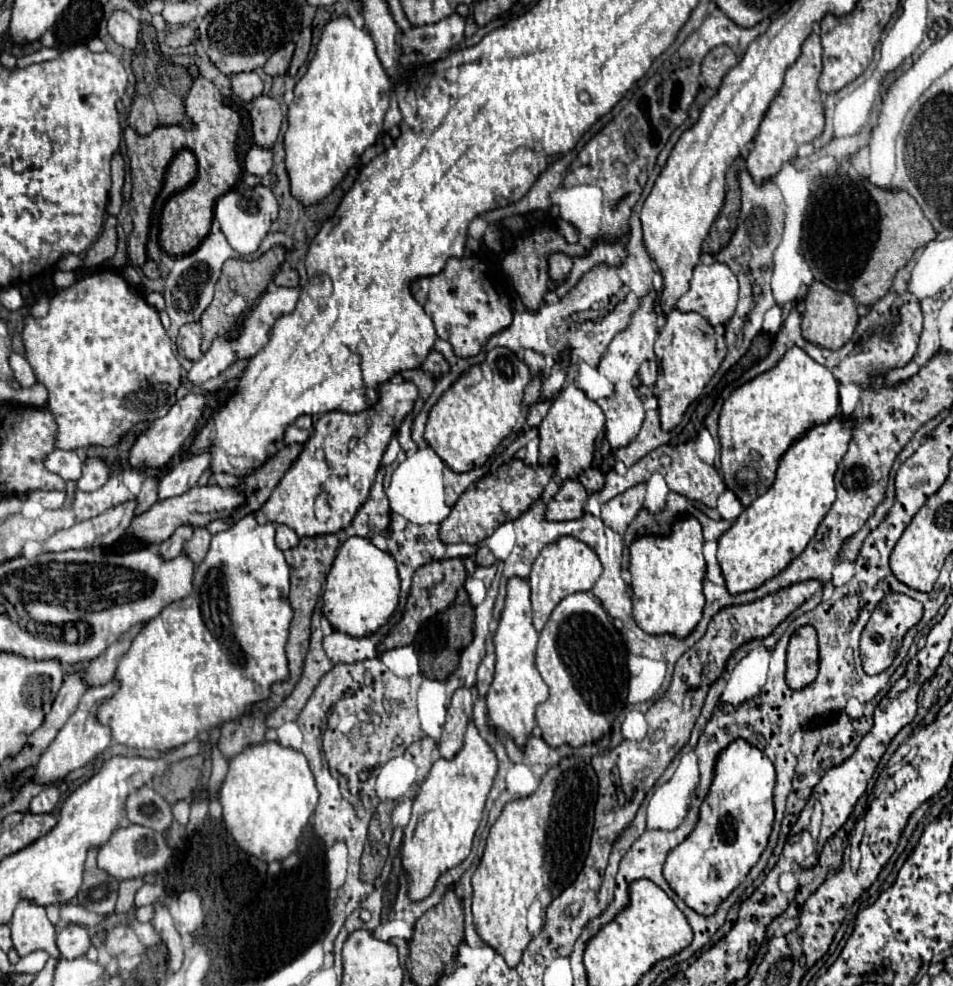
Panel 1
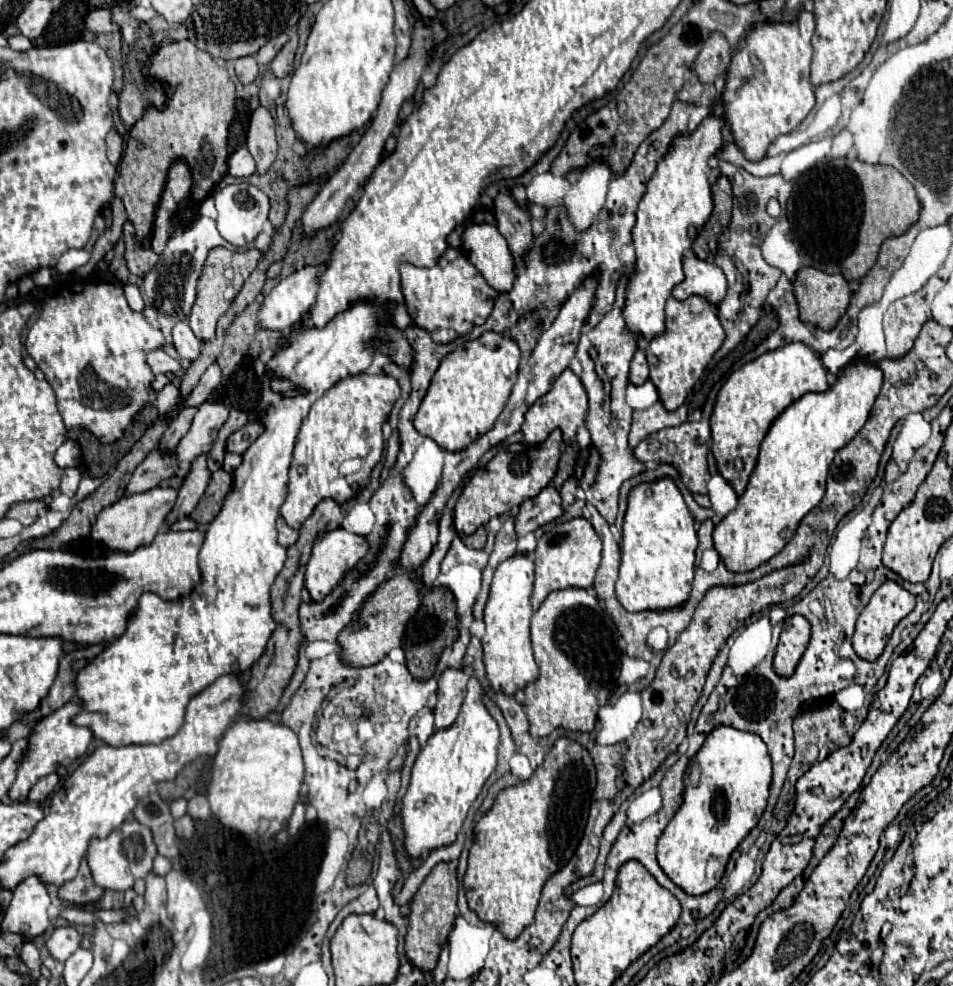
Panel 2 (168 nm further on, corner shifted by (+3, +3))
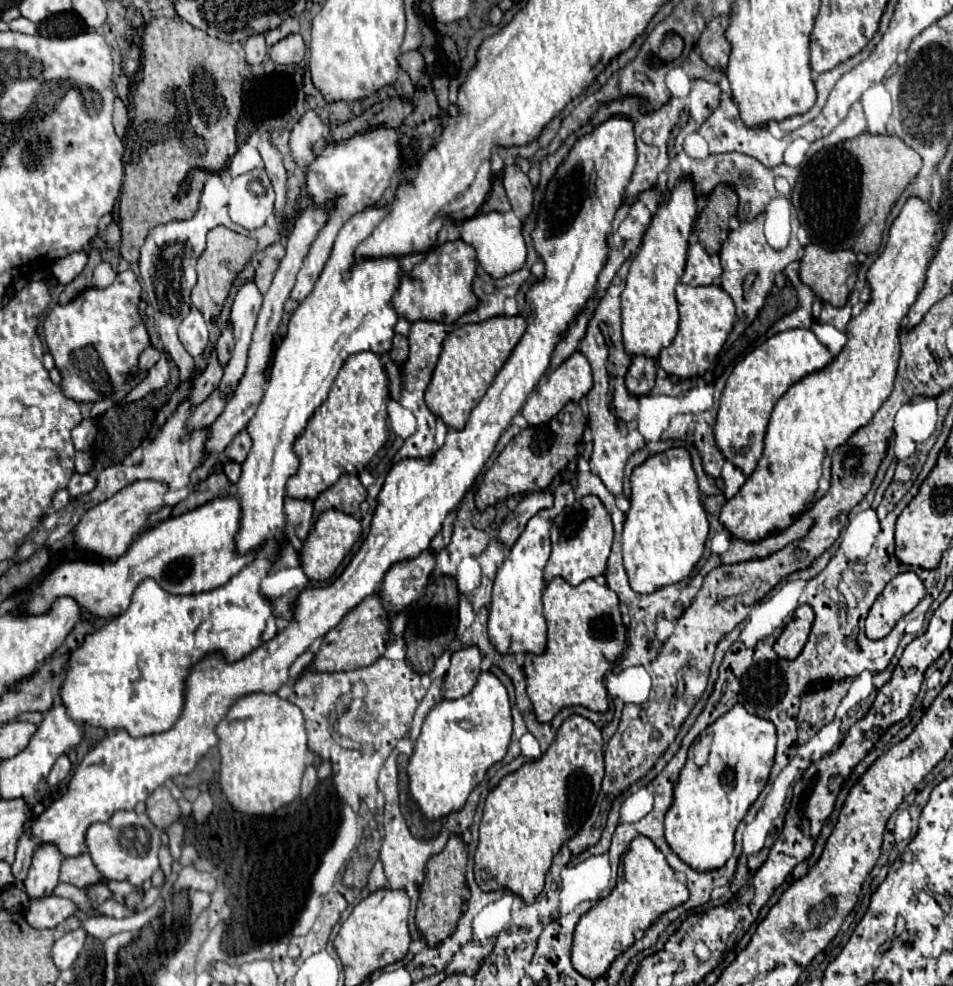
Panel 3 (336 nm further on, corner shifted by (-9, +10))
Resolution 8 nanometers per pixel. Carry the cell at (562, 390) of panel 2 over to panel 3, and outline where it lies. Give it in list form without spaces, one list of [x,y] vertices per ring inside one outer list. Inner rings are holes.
[[[576,351],[570,359],[566,359],[558,369],[554,369],[552,373],[548,373],[548,377],[542,377],[540,383],[536,385],[536,389],[532,391],[532,395],[528,397],[528,401],[524,403],[522,407],[522,415],[526,417],[526,421],[530,425],[542,425],[542,423],[548,423],[552,417],[556,417],[562,407],[568,403],[568,401],[574,401],[574,403],[580,403],[582,397],[588,395],[588,391],[592,389],[594,381],[592,381],[592,369],[590,369],[590,363],[588,359]]]

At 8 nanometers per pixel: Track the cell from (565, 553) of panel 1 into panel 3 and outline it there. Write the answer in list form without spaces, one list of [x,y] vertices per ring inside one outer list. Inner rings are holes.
[[[588,495],[578,499],[572,507],[566,507],[570,511],[562,511],[552,525],[552,555],[548,559],[548,565],[544,569],[544,581],[550,583],[554,577],[562,577],[566,579],[570,585],[580,585],[582,581],[590,579],[590,577],[598,577],[606,571],[606,561],[610,555],[610,547],[612,547],[612,521],[608,517],[608,511],[604,509],[604,505],[600,503],[598,497]]]

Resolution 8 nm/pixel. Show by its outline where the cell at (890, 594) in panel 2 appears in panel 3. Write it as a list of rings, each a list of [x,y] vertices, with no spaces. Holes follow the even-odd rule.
[[[908,571],[896,575],[870,607],[870,613],[866,617],[866,637],[886,637],[892,627],[924,599],[924,595],[924,585],[916,573]]]

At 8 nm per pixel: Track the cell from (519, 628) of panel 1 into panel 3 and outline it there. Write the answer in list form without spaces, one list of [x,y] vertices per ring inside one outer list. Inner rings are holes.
[[[562,483],[554,491],[554,507],[540,511],[532,521],[528,521],[524,533],[510,549],[508,557],[500,565],[490,605],[490,643],[500,655],[510,653],[536,653],[542,655],[546,649],[546,621],[542,615],[542,591],[544,591],[544,567],[550,559],[550,527],[554,517],[566,507],[566,495],[574,491],[572,483]]]

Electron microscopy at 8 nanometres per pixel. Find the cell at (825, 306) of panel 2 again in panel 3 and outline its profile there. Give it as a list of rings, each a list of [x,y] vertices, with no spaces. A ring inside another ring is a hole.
[[[808,245],[804,249],[804,257],[800,261],[800,281],[808,285],[822,303],[830,303],[834,307],[844,307],[850,299],[850,293],[856,283],[856,271],[858,271],[858,259],[852,251],[824,251],[818,245]]]

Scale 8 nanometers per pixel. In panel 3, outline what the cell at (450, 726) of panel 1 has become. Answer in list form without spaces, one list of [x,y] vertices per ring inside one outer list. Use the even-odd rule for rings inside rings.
[[[462,647],[452,653],[450,669],[444,677],[444,697],[460,699],[472,691],[480,675],[482,655],[476,647]]]

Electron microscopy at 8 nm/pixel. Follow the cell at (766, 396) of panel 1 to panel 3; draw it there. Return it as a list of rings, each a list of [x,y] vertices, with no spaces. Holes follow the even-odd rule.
[[[790,329],[788,333],[778,333],[772,339],[764,341],[732,369],[720,397],[714,435],[724,457],[738,469],[742,469],[746,477],[754,473],[756,463],[762,455],[766,425],[776,401],[794,383],[824,369],[830,361],[832,355],[810,329]]]

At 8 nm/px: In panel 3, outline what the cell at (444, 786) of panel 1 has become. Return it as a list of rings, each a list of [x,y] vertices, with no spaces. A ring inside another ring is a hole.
[[[480,673],[474,689],[466,695],[460,697],[456,701],[440,701],[438,705],[434,705],[434,709],[428,713],[424,725],[422,725],[422,733],[416,741],[414,747],[414,755],[410,757],[410,765],[408,765],[408,775],[410,775],[410,795],[414,799],[414,803],[420,807],[422,815],[430,821],[448,817],[450,813],[462,811],[470,793],[484,781],[486,771],[504,759],[506,751],[508,751],[508,743],[510,743],[510,735],[512,735],[512,715],[510,715],[510,703],[508,703],[508,693],[504,689],[504,685],[500,683],[500,679],[494,673]]]

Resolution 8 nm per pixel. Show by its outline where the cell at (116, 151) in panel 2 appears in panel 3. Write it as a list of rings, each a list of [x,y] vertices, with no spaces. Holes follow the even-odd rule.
[[[116,99],[116,105],[114,105],[114,129],[116,129],[116,135],[120,139],[124,139],[126,135],[126,129],[128,129],[128,109],[124,107],[124,103],[120,99]]]

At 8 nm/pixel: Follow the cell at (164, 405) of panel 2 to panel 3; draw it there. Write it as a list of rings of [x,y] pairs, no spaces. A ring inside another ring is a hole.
[[[228,323],[228,329],[220,335],[218,347],[216,347],[216,355],[218,355],[218,361],[220,361],[222,365],[226,365],[226,363],[230,361],[232,349],[234,349],[234,339],[232,339],[232,327],[230,327],[230,323]]]

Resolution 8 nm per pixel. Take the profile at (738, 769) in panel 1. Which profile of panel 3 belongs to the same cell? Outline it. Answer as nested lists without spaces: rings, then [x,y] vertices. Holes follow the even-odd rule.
[[[734,705],[706,733],[712,737],[708,763],[696,767],[692,755],[688,757],[676,783],[672,809],[664,821],[672,851],[700,873],[720,869],[732,857],[736,827],[766,787],[776,753],[776,727],[772,721],[750,715],[742,705]]]

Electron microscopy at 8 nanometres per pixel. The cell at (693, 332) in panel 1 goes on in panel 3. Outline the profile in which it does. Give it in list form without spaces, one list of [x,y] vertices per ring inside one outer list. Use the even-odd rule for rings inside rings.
[[[678,283],[676,299],[678,299],[678,311],[680,311],[678,335],[666,349],[660,351],[658,363],[668,375],[674,375],[678,379],[702,377],[712,365],[712,361],[716,359],[716,355],[720,353],[722,345],[726,343],[734,327],[734,321],[736,321],[734,303],[728,297],[728,293],[718,285],[692,287],[692,285]]]

